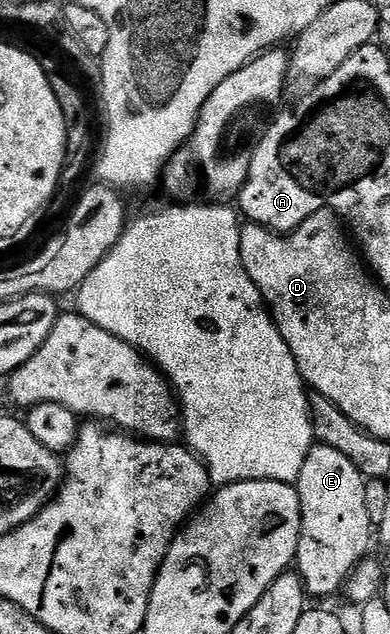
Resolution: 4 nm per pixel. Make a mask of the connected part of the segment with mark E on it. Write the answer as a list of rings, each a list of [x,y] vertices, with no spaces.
[[[313,444],[308,451],[308,459],[304,459],[304,467],[300,467],[300,475],[296,488],[300,495],[302,508],[302,526],[298,540],[298,556],[296,572],[306,585],[306,592],[311,598],[330,597],[341,590],[350,579],[360,562],[367,556],[372,545],[372,522],[368,515],[368,506],[364,504],[364,491],[367,478],[348,459],[348,455],[340,455],[336,447]]]

